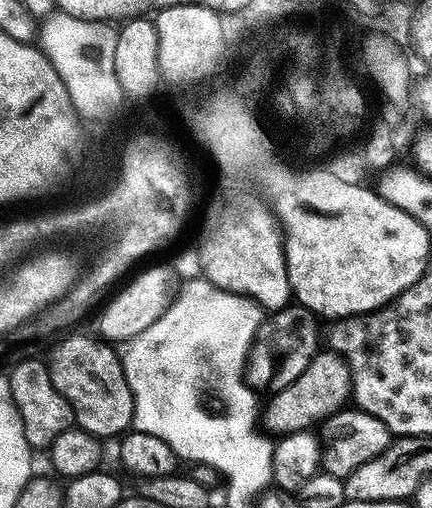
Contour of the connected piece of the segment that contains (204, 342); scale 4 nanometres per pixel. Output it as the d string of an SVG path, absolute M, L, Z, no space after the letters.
M203 277L196 278L191 280L186 287L184 284L180 288L177 298L169 306L167 313L163 313L163 317L159 317L159 321L155 321L155 325L147 325L147 329L143 329L143 333L124 340L120 344L121 368L127 377L127 385L133 394L132 430L151 433L155 437L159 437L159 441L167 441L167 445L177 455L178 460L185 461L185 459L190 459L193 463L206 463L207 466L214 467L219 474L226 475L233 483L272 484L274 444L271 442L268 434L262 433L260 430L257 430L257 432L253 429L253 425L255 427L259 421L258 396L253 388L246 385L243 378L245 360L249 356L249 347L253 343L253 338L256 337L257 331L263 322L263 308L260 303L247 298L245 295L236 295L230 291L219 289L215 285L211 285Z

